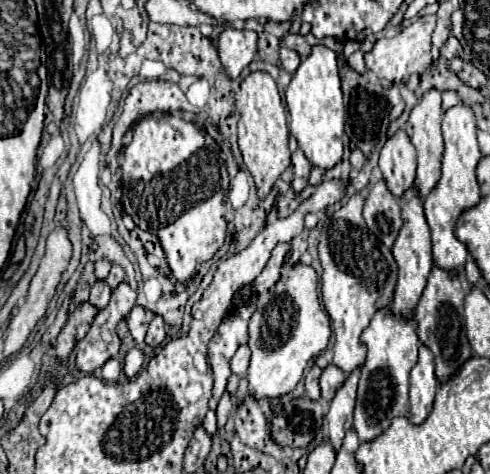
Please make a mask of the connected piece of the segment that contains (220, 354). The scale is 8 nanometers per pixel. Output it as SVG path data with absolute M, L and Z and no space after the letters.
M240 307L230 311L224 323L218 327L218 333L208 343L208 363L214 373L214 391L210 399L210 409L216 409L220 397L226 391L226 381L230 377L230 359L236 349L248 341L248 319L254 313L252 307Z

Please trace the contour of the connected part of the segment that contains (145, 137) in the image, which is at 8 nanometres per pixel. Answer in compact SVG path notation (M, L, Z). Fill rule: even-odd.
M170 113L144 116L132 129L132 141L124 149L122 163L122 207L132 217L132 221L152 235L158 231L158 239L166 253L168 265L176 281L186 283L194 279L198 267L204 261L210 261L214 253L224 245L226 237L226 207L224 199L228 195L228 175L220 163L216 151L206 145L204 133L194 127L194 123L174 117Z

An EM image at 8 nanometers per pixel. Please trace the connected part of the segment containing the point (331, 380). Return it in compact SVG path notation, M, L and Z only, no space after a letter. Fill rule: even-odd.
M328 365L324 371L322 371L322 377L320 377L320 389L322 389L322 399L326 399L328 403L332 401L332 395L344 385L344 373L334 367L334 365Z

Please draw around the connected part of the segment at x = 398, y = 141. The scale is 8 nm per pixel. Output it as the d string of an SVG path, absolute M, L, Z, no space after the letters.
M404 129L386 141L380 151L380 171L394 197L402 197L416 177L416 151Z

